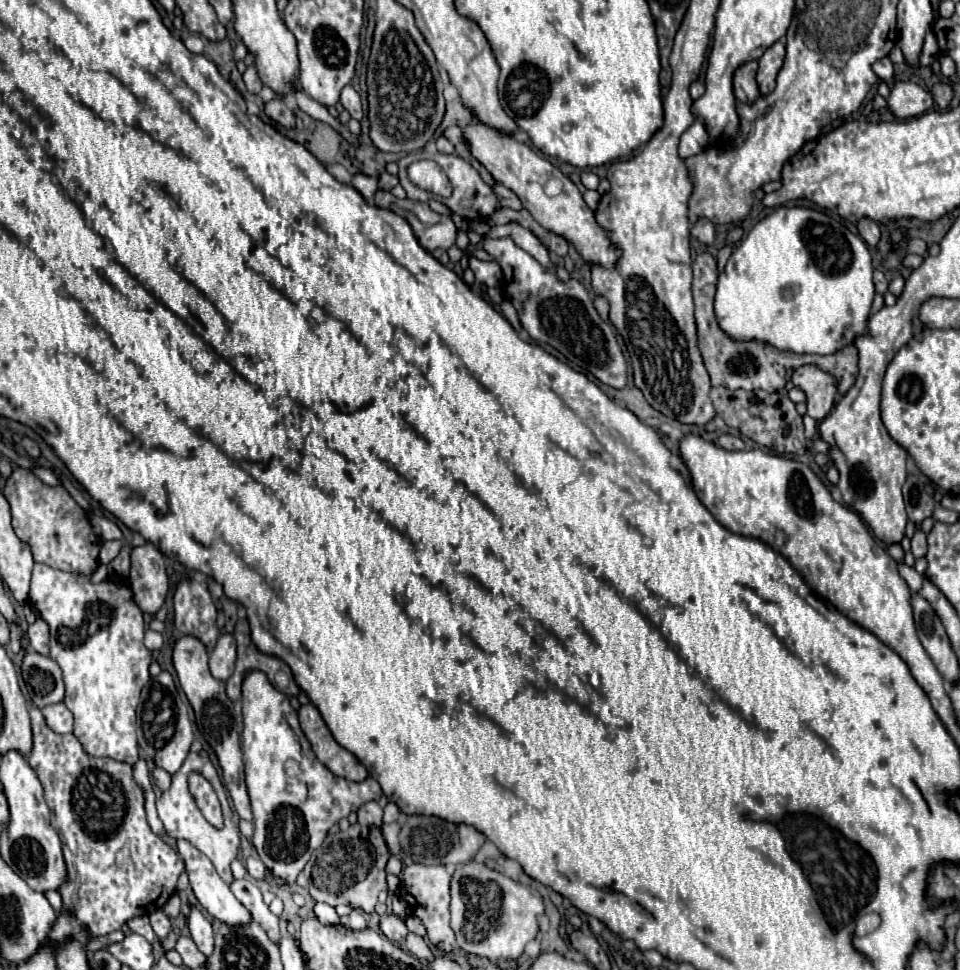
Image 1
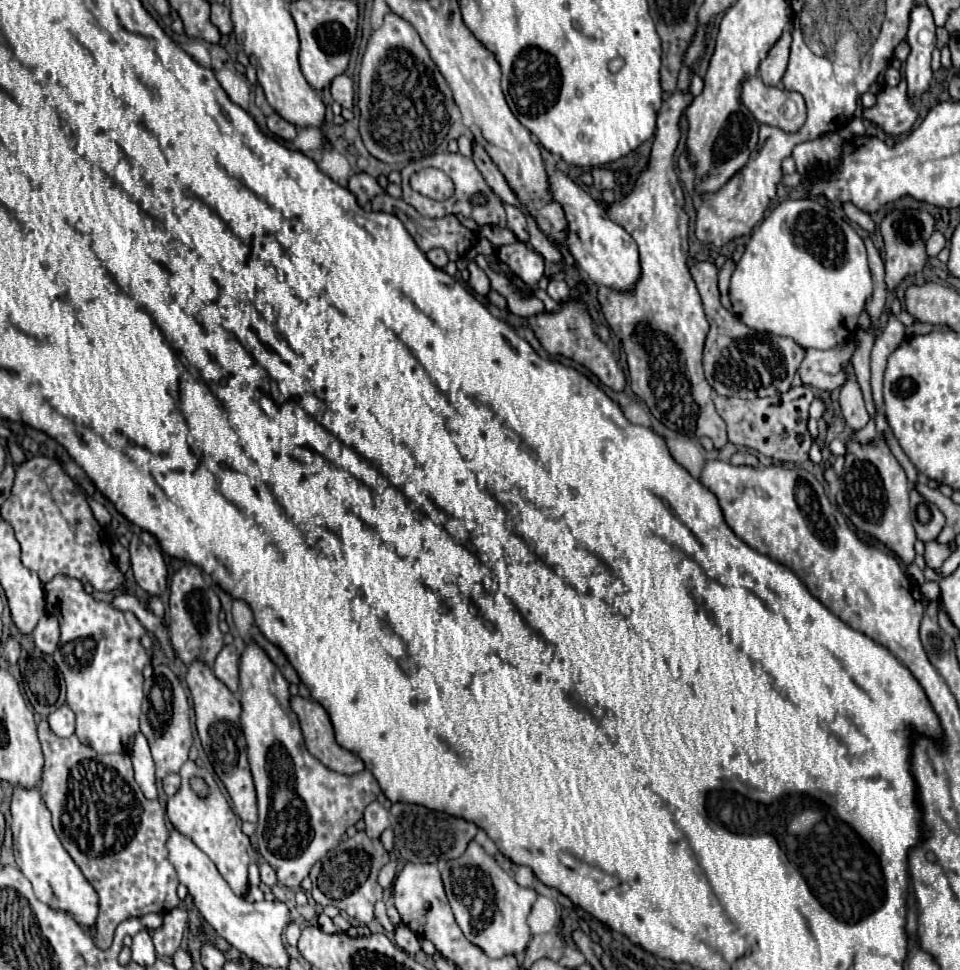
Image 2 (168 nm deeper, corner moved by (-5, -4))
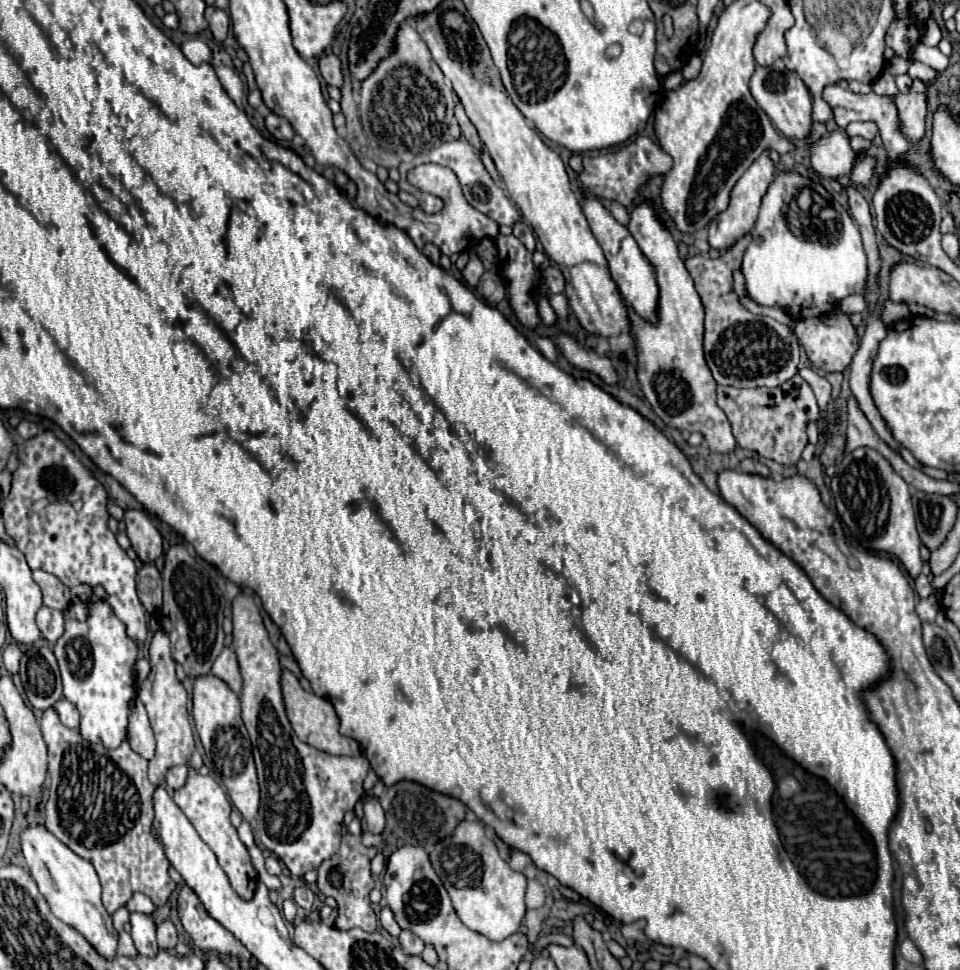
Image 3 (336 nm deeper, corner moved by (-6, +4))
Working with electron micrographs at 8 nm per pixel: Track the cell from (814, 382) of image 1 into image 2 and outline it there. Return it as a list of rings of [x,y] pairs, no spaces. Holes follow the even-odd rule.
[[[853,340],[837,344],[829,350],[807,348],[799,368],[803,384],[827,392],[843,386],[847,380],[845,366],[849,364],[851,354],[853,354]]]

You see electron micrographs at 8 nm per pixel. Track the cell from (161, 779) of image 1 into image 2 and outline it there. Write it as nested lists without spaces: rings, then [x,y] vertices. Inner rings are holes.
[[[169,774],[169,776],[163,780],[163,790],[165,790],[167,796],[173,796],[173,794],[179,790],[179,786],[181,786],[179,774]]]

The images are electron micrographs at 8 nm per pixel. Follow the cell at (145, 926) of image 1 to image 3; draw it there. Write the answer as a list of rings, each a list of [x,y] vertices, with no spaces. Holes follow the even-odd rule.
[[[164,920],[158,924],[158,946],[162,950],[172,950],[178,942],[178,932],[176,926],[170,920]]]

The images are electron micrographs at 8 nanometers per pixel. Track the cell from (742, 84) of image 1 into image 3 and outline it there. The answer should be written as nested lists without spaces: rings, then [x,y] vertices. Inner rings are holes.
[[[778,60],[774,66],[770,68],[762,68],[756,66],[756,72],[750,80],[750,92],[754,96],[754,100],[758,102],[758,106],[768,114],[768,118],[772,120],[772,124],[784,132],[786,138],[790,140],[802,140],[810,134],[810,126],[812,126],[812,100],[810,94],[804,86],[804,82],[798,78],[798,74],[786,70],[784,62]]]

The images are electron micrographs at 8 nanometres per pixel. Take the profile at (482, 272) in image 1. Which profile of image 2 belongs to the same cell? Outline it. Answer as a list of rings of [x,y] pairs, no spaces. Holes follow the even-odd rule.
[[[469,262],[469,274],[471,274],[471,278],[469,278],[471,288],[473,288],[477,294],[485,296],[485,294],[491,290],[491,284],[489,284],[487,274],[485,274],[475,262]]]

